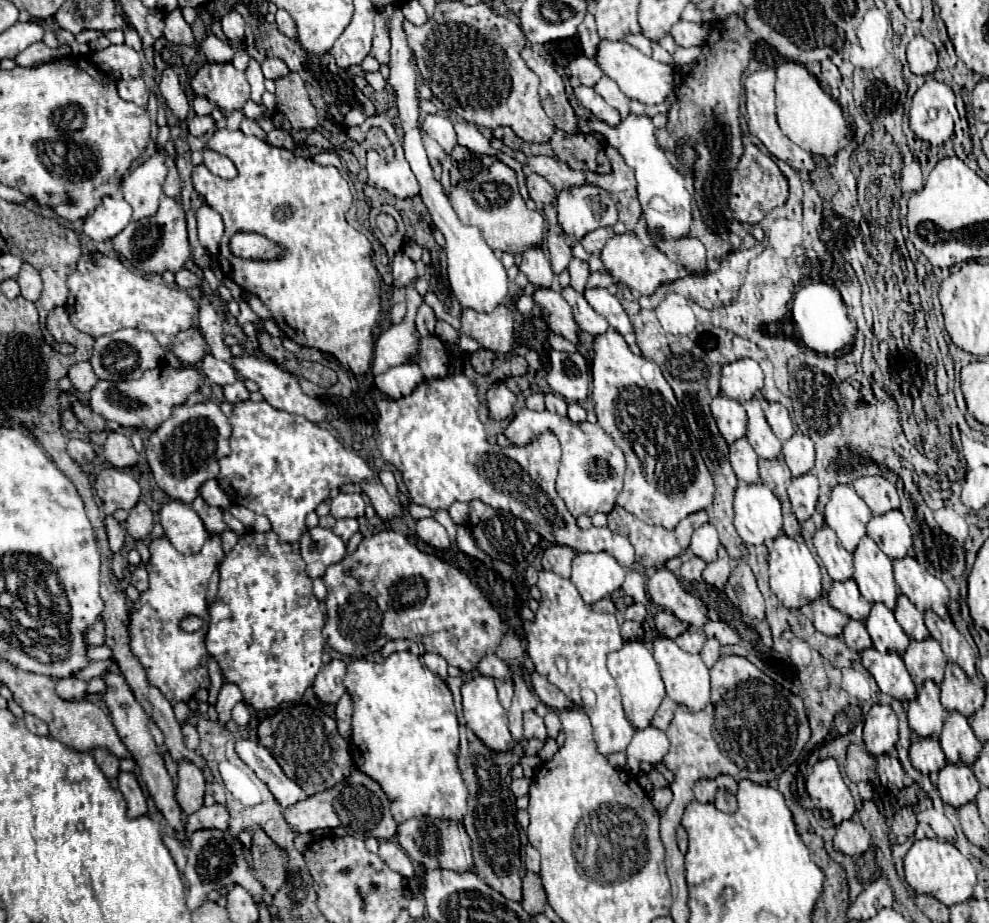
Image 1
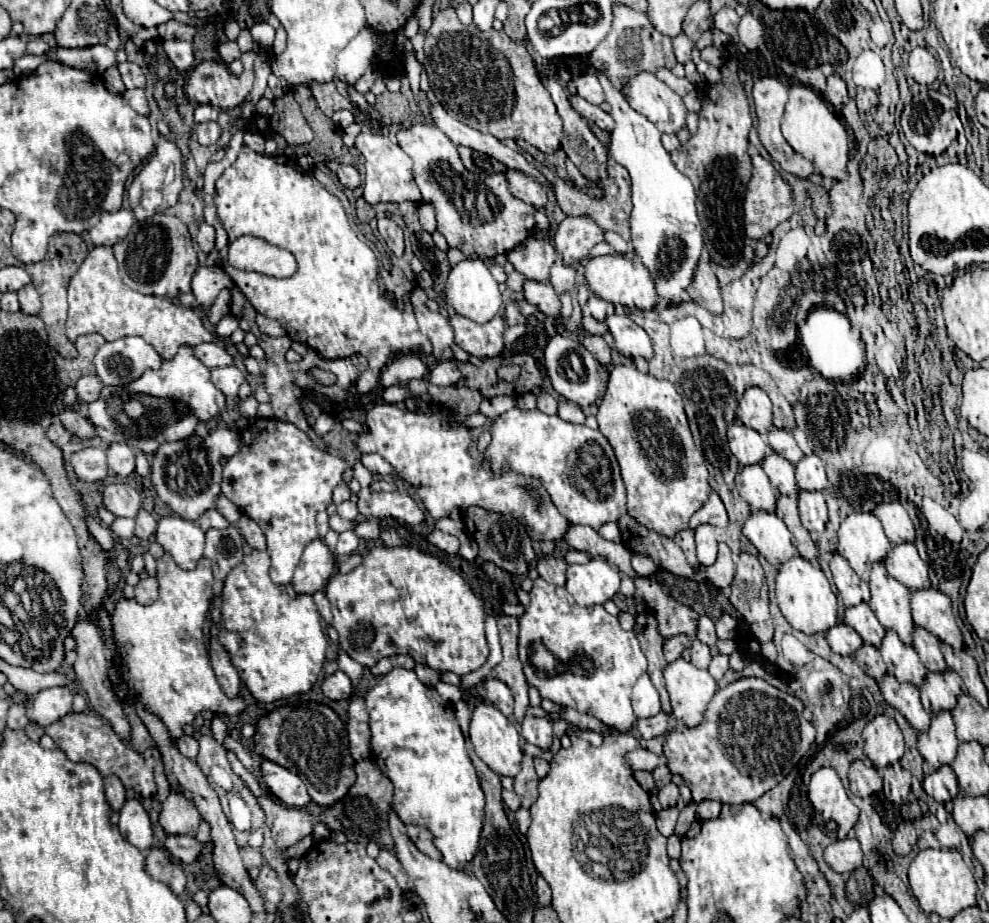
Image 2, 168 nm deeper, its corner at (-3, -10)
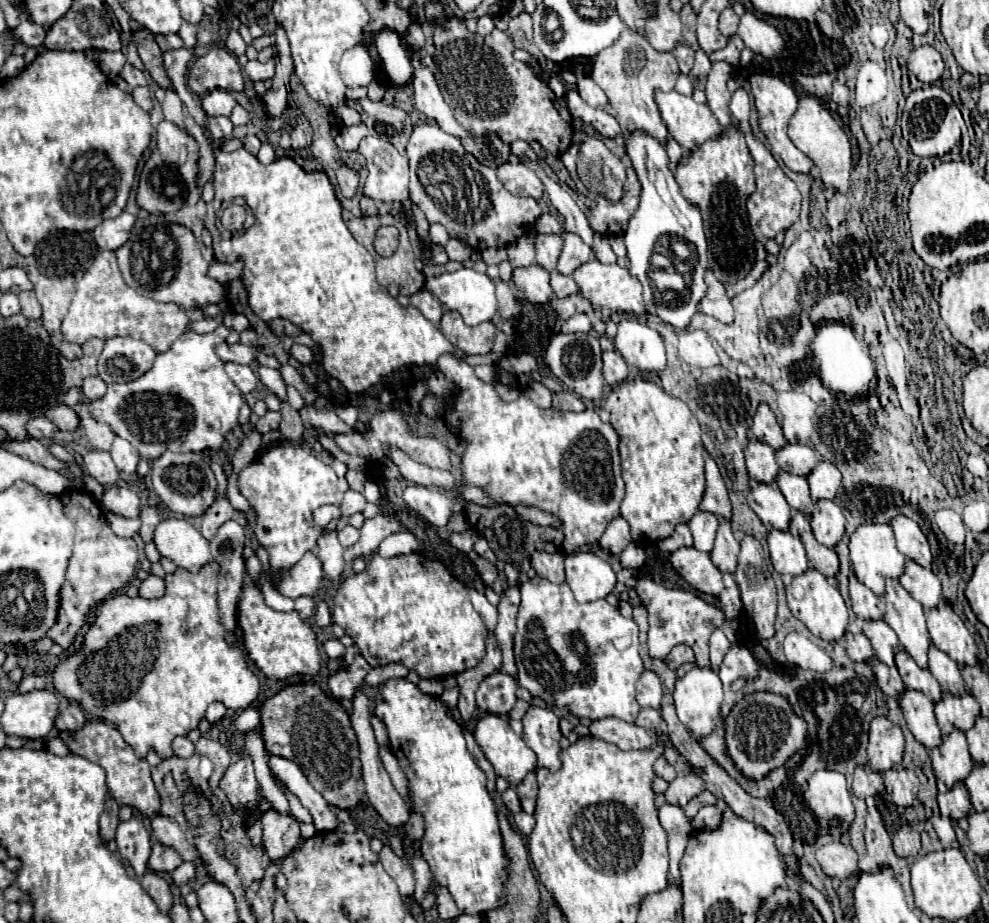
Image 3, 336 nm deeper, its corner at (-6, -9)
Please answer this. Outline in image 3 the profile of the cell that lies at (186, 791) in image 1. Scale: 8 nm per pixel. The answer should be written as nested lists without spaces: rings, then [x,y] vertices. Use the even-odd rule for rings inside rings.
[[[156,815],[152,819],[152,835],[156,837],[158,843],[164,843],[164,845],[170,845],[170,847],[176,847],[182,855],[184,861],[190,861],[190,859],[198,859],[198,851],[196,847],[186,839],[186,833],[184,829],[170,817],[166,815]]]

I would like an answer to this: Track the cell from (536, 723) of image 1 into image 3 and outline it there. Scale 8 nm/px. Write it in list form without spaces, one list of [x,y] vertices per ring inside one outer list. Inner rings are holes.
[[[530,707],[522,719],[524,741],[536,753],[538,767],[546,767],[548,771],[558,771],[561,767],[559,722],[559,717],[544,707]]]

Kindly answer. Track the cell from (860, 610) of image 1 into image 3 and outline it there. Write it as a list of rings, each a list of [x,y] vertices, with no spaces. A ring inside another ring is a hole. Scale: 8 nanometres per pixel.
[[[864,619],[862,633],[870,639],[876,659],[880,659],[882,663],[892,667],[894,653],[900,649],[900,641],[898,641],[896,633],[882,619]]]

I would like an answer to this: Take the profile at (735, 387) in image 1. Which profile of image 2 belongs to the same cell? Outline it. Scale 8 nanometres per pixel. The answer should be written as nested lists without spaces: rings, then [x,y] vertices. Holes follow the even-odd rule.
[[[747,388],[743,400],[739,402],[737,416],[747,428],[757,430],[759,434],[767,434],[773,426],[769,396],[761,388]]]

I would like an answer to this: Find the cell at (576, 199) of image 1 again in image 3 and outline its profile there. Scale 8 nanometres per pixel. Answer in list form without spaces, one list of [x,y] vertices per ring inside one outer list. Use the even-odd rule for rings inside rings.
[[[564,233],[564,249],[558,259],[556,271],[562,275],[572,275],[576,267],[586,263],[590,259],[590,247],[582,241],[578,233]]]

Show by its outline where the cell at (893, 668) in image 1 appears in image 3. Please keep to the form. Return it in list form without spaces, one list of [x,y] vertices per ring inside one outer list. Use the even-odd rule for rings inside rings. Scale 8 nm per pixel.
[[[904,689],[898,703],[900,703],[902,715],[904,715],[912,735],[916,739],[920,739],[920,743],[924,743],[926,749],[940,745],[942,733],[936,725],[936,717],[932,711],[934,703],[924,693],[912,691],[912,689]]]

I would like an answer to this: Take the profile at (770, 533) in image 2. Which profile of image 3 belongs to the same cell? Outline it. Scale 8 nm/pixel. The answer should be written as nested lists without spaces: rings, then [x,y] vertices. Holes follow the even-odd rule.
[[[772,529],[768,533],[768,547],[770,547],[772,565],[778,573],[800,575],[808,569],[804,545],[800,543],[800,539],[792,537],[788,531]]]

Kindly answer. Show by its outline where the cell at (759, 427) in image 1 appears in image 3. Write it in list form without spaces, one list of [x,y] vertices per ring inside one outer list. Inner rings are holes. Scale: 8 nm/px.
[[[780,471],[776,477],[776,485],[782,491],[782,495],[786,497],[788,505],[792,509],[798,509],[806,515],[812,515],[814,511],[814,501],[810,499],[810,491],[808,491],[808,483],[804,477],[800,475],[792,475],[786,471]]]

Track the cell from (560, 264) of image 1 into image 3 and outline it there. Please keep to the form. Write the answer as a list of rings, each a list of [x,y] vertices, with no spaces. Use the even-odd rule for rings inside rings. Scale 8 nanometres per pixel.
[[[552,271],[552,273],[550,273],[550,285],[552,285],[552,289],[554,289],[554,295],[560,297],[560,299],[562,299],[562,297],[568,297],[568,295],[572,295],[572,293],[578,291],[576,281],[574,281],[572,277],[568,277],[568,275],[558,273],[558,271]]]

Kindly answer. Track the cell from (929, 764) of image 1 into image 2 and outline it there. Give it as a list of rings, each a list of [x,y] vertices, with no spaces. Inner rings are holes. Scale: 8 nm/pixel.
[[[943,766],[939,768],[937,772],[925,776],[925,782],[923,782],[923,788],[929,796],[933,796],[939,804],[945,804],[945,802],[951,802],[957,792],[959,792],[959,784],[957,784],[957,776],[955,772],[949,768],[949,766]]]

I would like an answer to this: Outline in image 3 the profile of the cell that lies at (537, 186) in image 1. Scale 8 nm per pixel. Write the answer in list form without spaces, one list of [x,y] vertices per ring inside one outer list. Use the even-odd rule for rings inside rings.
[[[508,161],[504,165],[498,167],[498,177],[502,181],[502,185],[518,197],[532,197],[532,199],[542,199],[544,193],[544,185],[540,183],[540,179],[536,175],[532,175],[532,171],[528,171],[528,167],[520,161]]]

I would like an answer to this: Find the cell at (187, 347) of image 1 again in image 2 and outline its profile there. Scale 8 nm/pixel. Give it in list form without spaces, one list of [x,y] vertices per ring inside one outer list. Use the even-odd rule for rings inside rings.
[[[199,344],[195,346],[195,354],[207,368],[221,368],[221,366],[233,364],[231,354],[225,348],[215,344]]]

